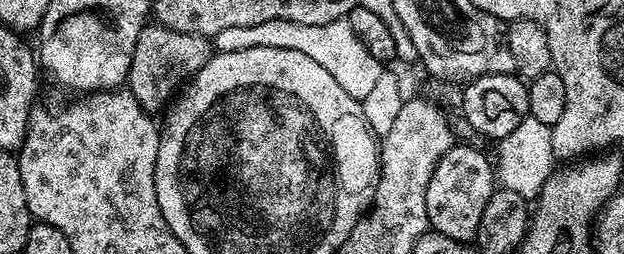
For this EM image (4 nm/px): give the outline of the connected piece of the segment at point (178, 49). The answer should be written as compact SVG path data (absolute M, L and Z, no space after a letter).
M146 24L139 32L139 40L135 40L135 52L131 56L127 88L135 96L135 100L139 100L139 104L144 110L158 112L157 110L162 109L161 111L164 111L170 105L174 95L188 83L194 74L199 72L199 68L203 68L203 64L207 64L207 60L212 58L214 53L215 50L210 39L203 36L175 32L160 24Z

